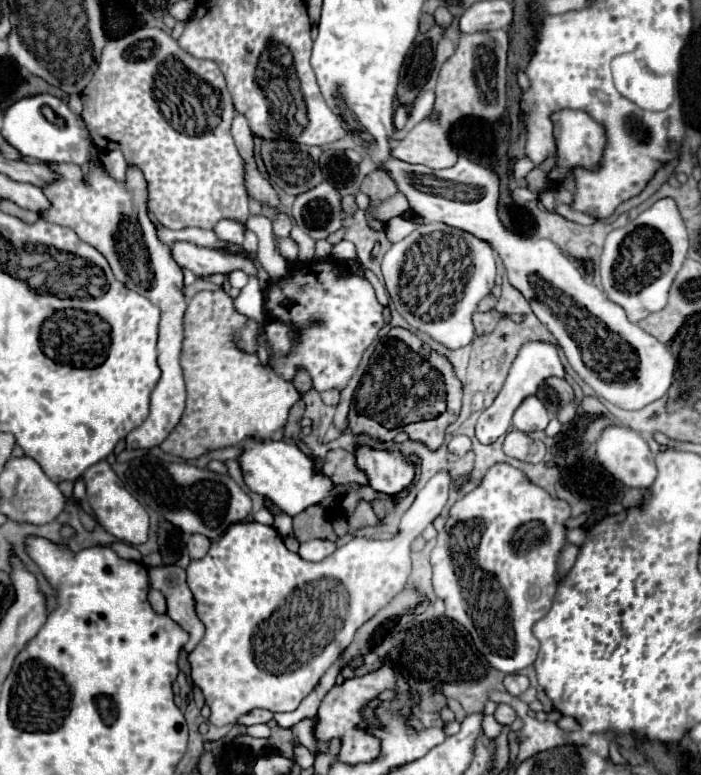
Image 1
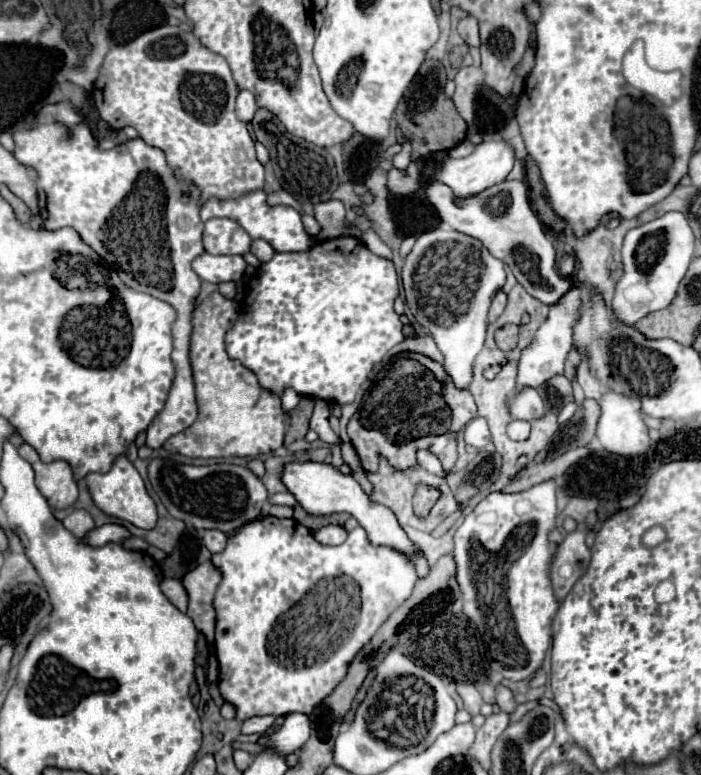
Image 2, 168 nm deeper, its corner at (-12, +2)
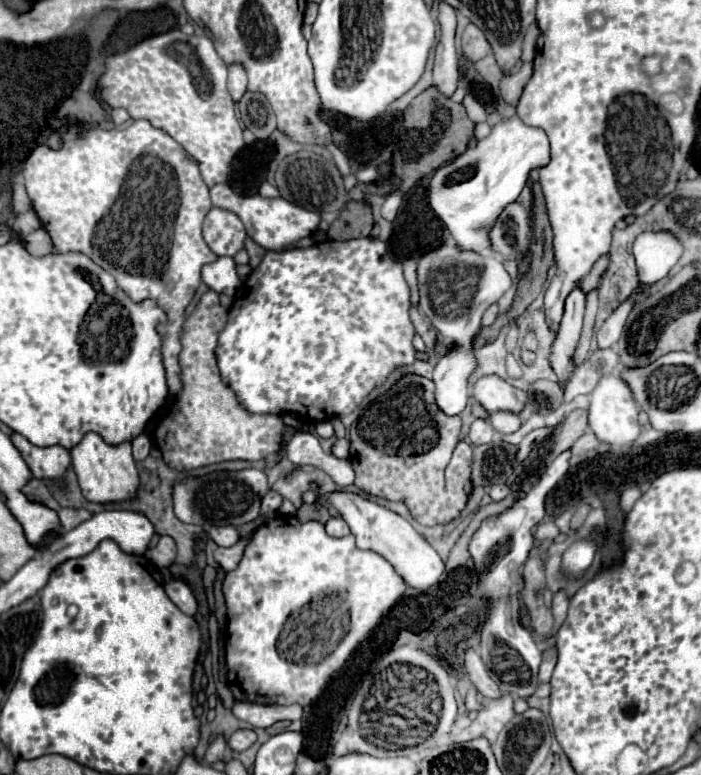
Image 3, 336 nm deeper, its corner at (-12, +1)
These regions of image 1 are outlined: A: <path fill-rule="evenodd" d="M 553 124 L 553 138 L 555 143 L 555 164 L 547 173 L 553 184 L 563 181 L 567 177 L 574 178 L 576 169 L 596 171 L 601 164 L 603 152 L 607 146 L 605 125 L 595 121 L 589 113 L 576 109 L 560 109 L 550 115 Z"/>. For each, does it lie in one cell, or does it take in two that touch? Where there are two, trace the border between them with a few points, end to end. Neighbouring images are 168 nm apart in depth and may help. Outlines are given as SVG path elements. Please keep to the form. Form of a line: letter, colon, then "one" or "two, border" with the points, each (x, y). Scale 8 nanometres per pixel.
A: one

